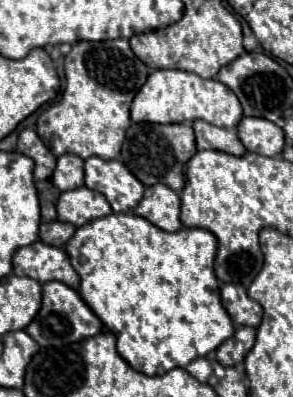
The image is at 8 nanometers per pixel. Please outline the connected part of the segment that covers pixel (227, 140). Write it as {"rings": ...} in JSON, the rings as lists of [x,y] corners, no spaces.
{"rings":[[[195,121],[193,129],[197,137],[197,149],[217,149],[237,157],[245,153],[245,147],[241,145],[241,139],[237,137],[235,129],[215,127],[207,121]]]}

